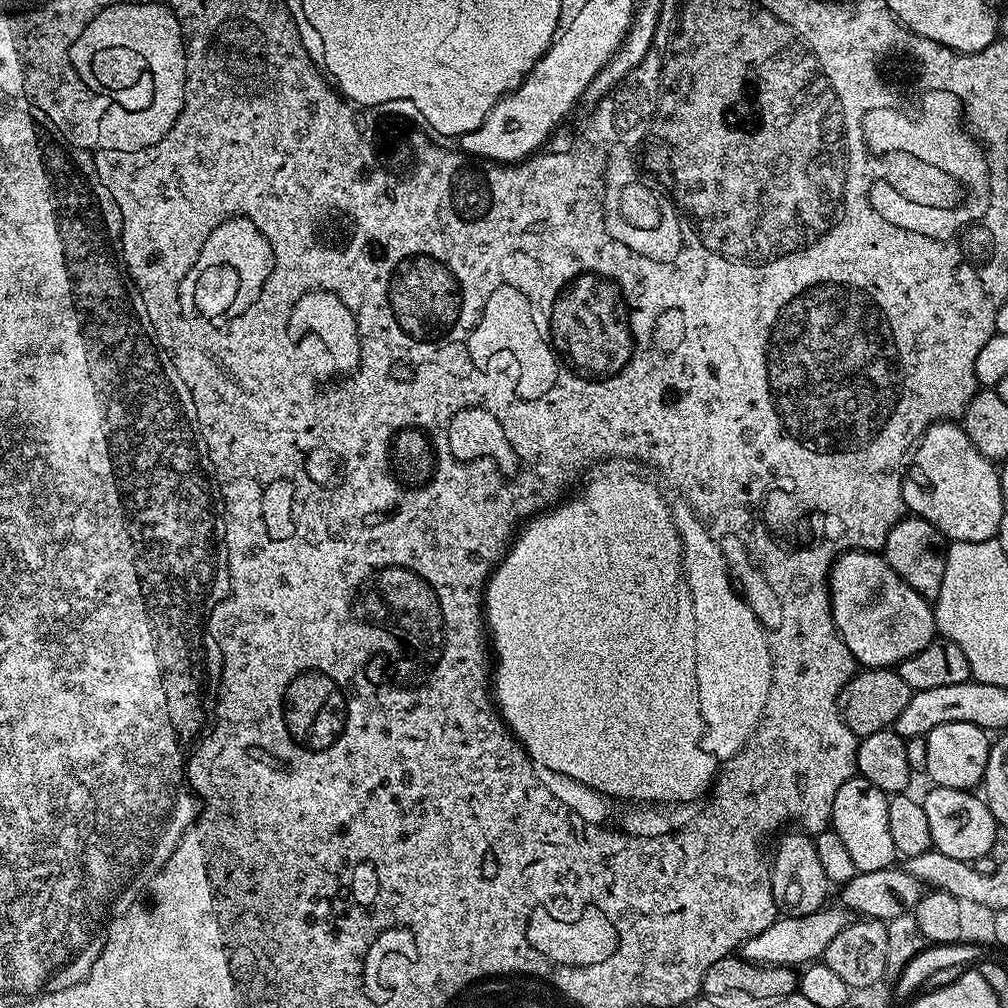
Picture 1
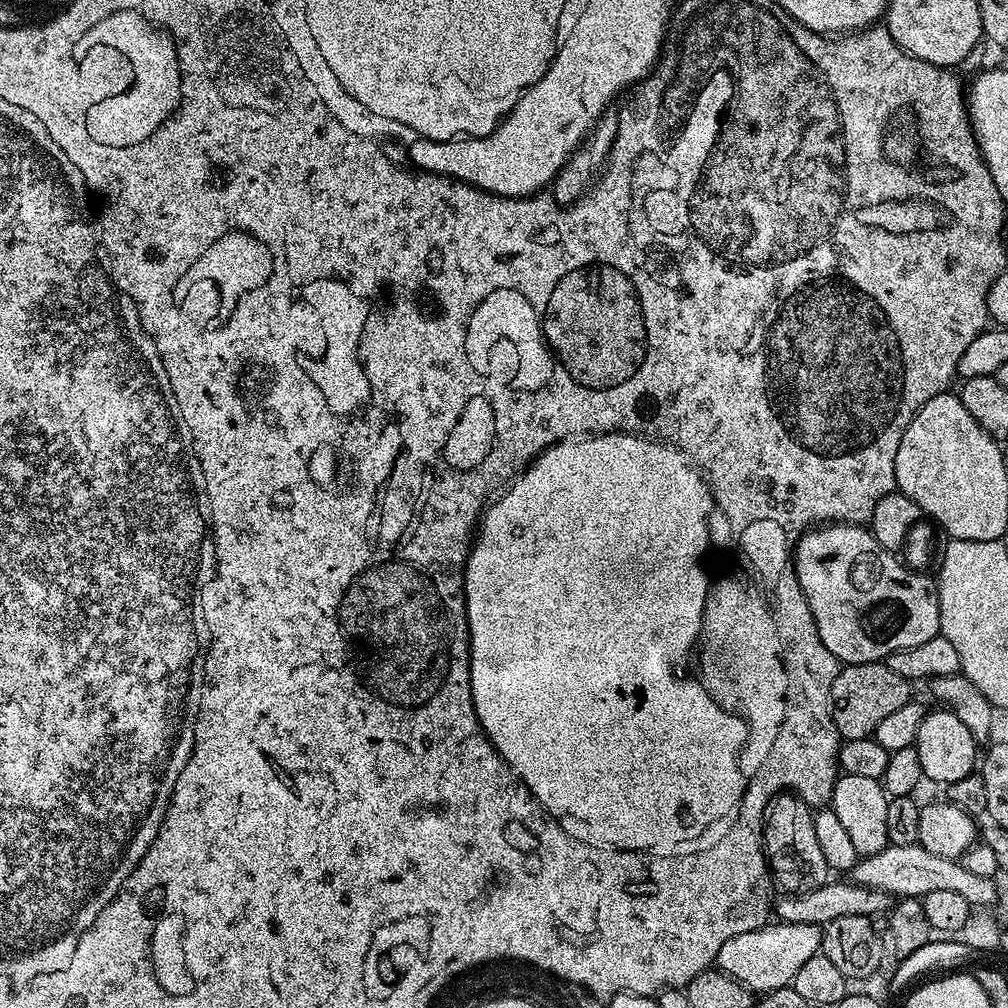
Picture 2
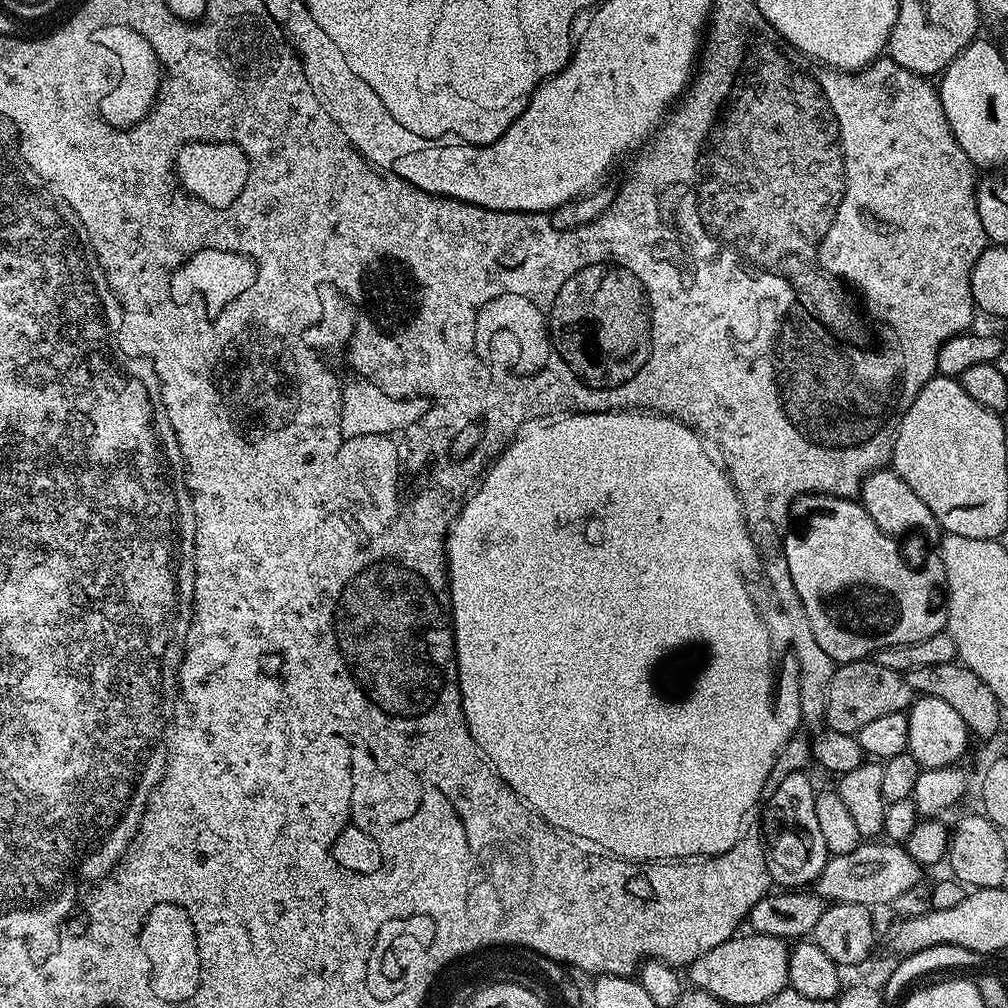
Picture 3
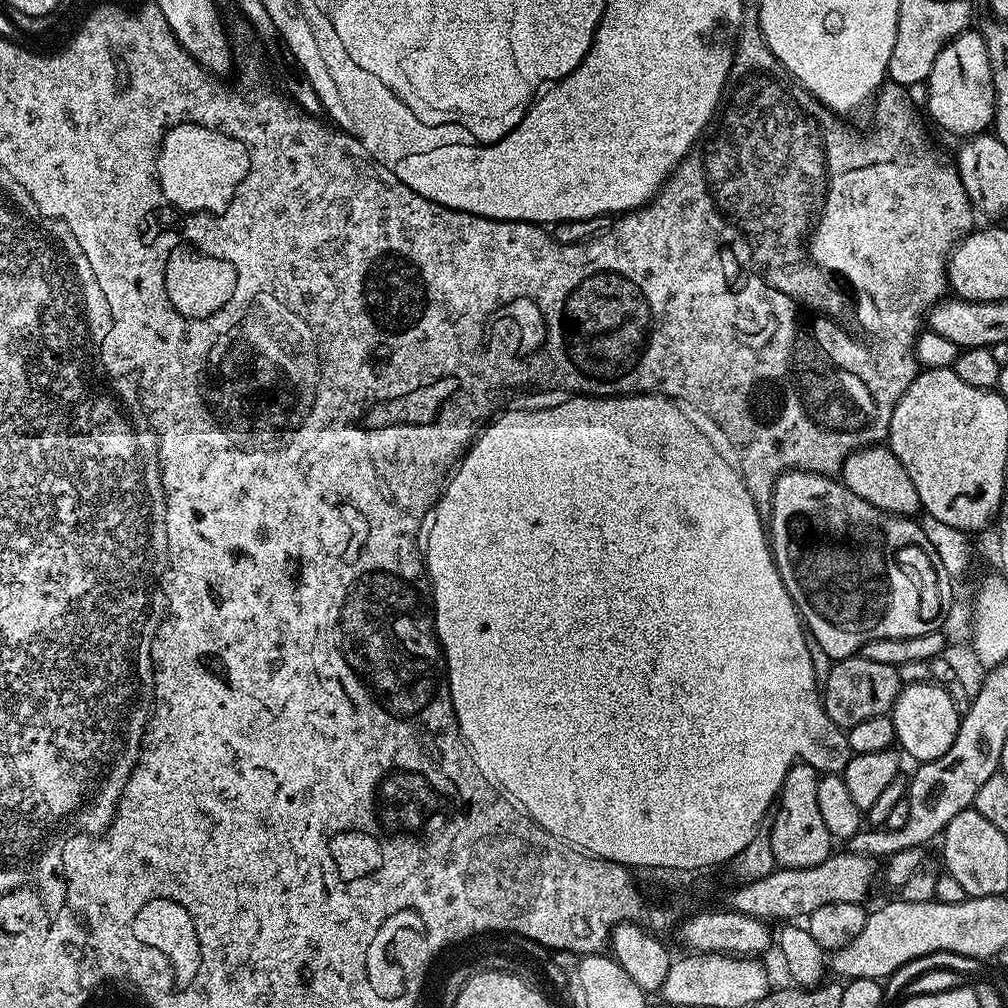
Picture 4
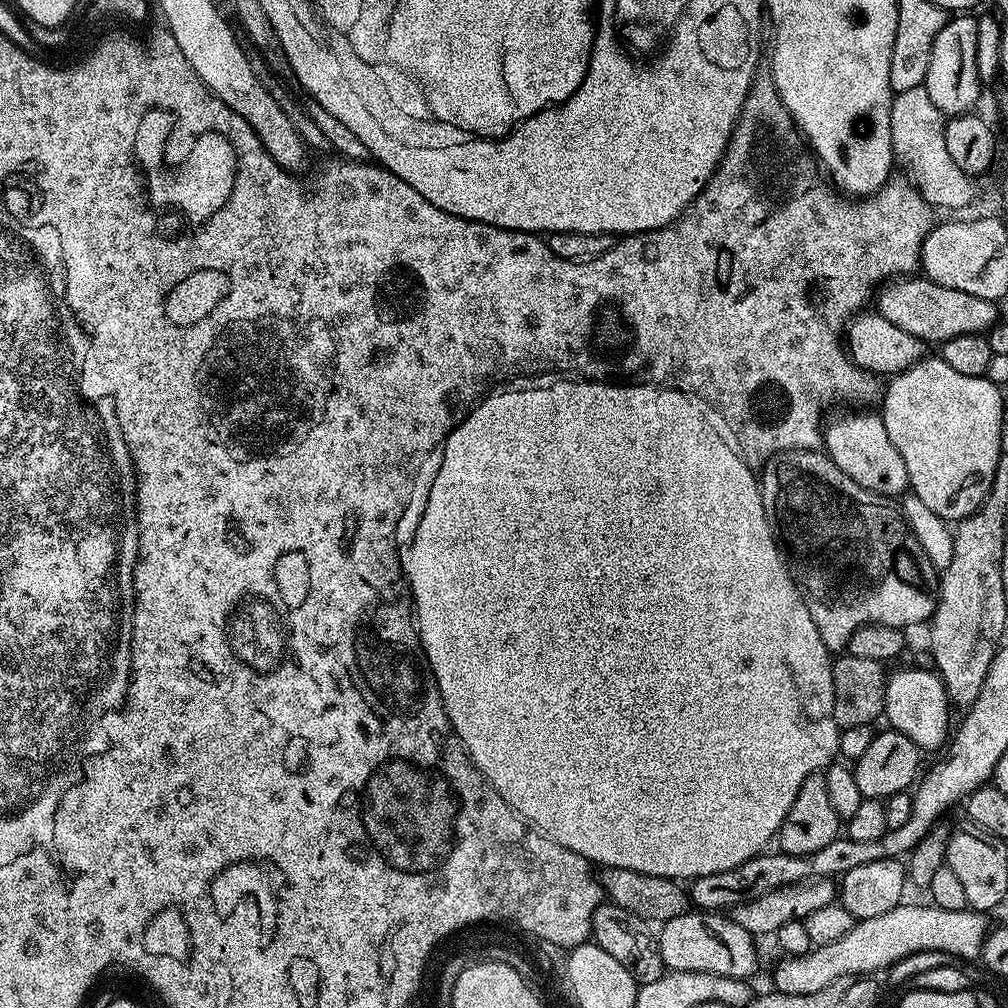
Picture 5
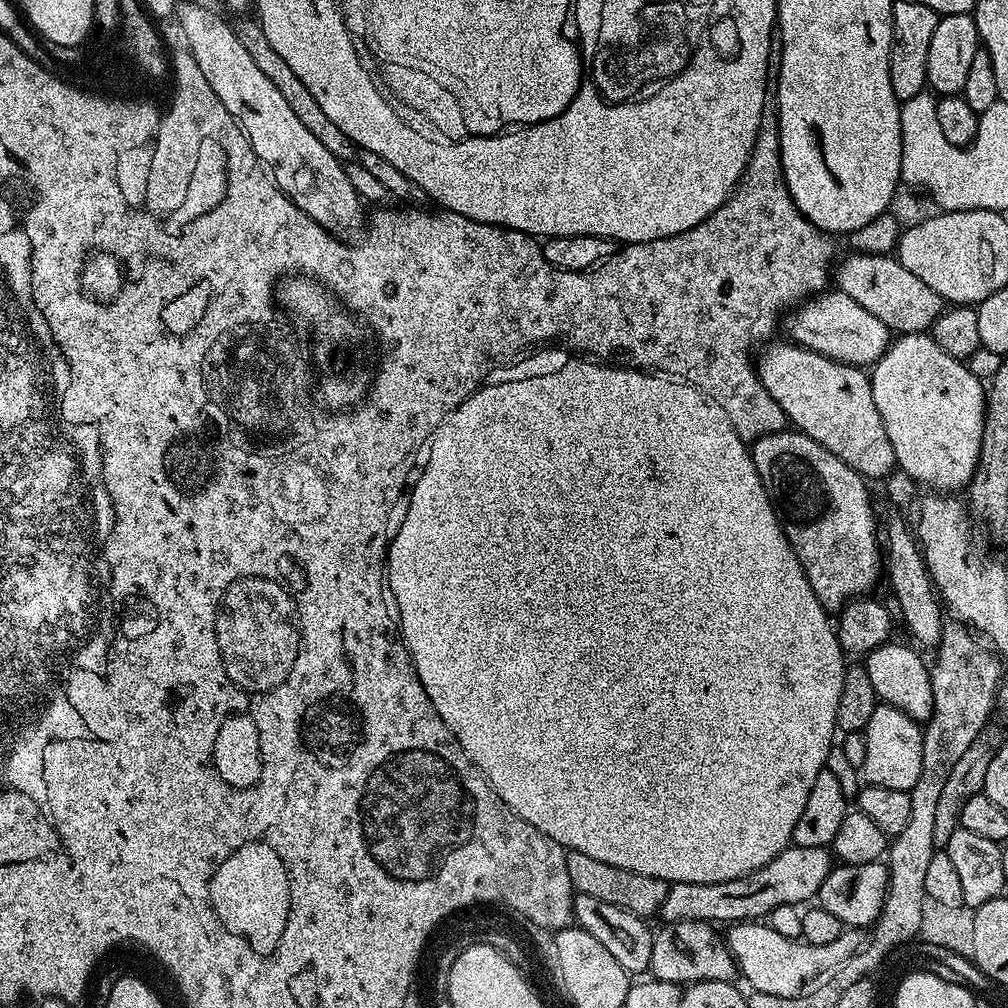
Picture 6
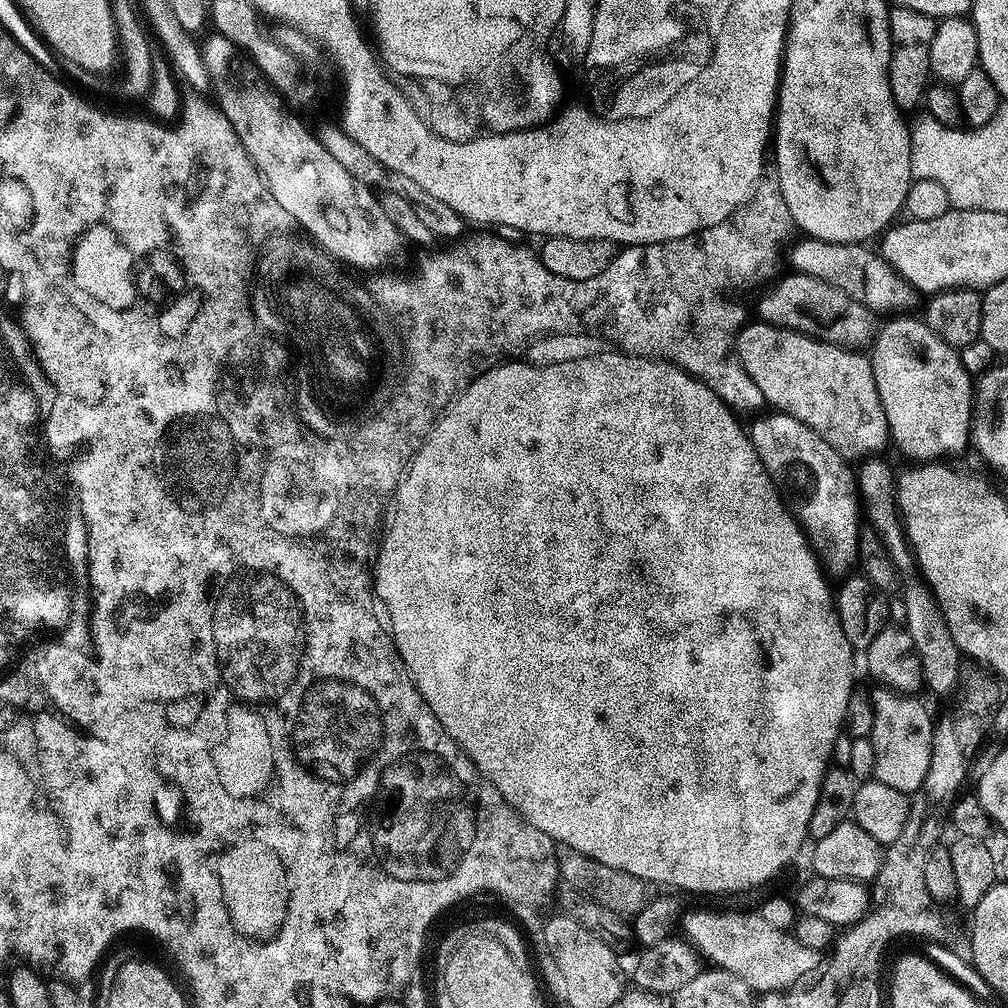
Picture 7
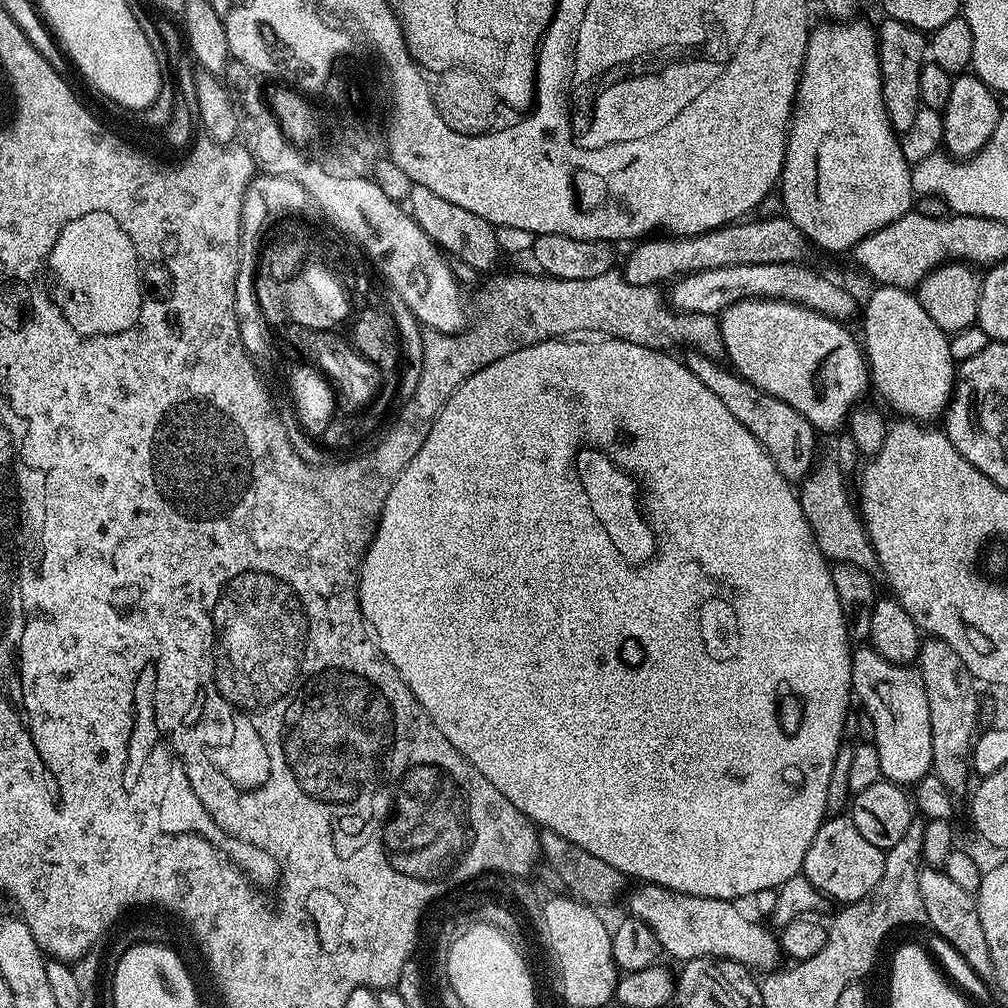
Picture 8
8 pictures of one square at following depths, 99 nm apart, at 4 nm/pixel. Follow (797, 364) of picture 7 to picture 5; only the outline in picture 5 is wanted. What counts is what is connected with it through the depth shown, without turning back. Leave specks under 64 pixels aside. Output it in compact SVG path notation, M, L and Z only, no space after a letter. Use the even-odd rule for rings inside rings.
M856 412L853 416L844 416L822 432L823 451L865 493L876 498L896 496L900 498L909 491L906 462L902 462L902 454L894 450L894 442L890 442L890 434L886 434L886 426L879 415L872 412Z

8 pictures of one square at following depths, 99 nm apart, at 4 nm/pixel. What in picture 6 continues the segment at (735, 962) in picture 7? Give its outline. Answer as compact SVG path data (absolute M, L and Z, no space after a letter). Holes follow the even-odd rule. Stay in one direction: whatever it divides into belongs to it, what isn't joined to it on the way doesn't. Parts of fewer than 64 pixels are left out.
M764 922L733 923L727 930L728 949L736 960L739 975L748 979L749 989L774 994L778 998L803 996L813 982L824 984L855 952L860 951L866 940L865 933L858 928L848 928L841 936L834 938L834 942L826 942L826 946L814 946L802 938L787 940Z

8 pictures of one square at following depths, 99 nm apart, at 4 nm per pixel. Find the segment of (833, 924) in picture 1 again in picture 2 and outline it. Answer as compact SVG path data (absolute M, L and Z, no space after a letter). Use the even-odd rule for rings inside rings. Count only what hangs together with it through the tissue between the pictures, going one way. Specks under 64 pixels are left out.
M769 922L758 930L734 934L734 938L730 938L730 942L725 942L722 950L718 950L715 967L744 984L753 994L777 992L779 988L791 985L794 974L798 974L807 960L821 955L823 937L824 929L818 924Z

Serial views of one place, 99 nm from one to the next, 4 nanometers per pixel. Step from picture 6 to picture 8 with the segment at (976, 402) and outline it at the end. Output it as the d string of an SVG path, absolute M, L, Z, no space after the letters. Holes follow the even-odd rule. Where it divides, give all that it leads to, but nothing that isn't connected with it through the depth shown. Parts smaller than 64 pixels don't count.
M880 286L877 292L868 300L868 305L863 305L864 336L862 347L866 353L870 384L873 389L880 391L880 396L890 407L904 418L911 418L921 422L932 422L947 409L949 400L952 399L952 385L956 383L957 365L954 363L948 345L949 333L943 332L922 310L918 298L907 288L890 288Z

